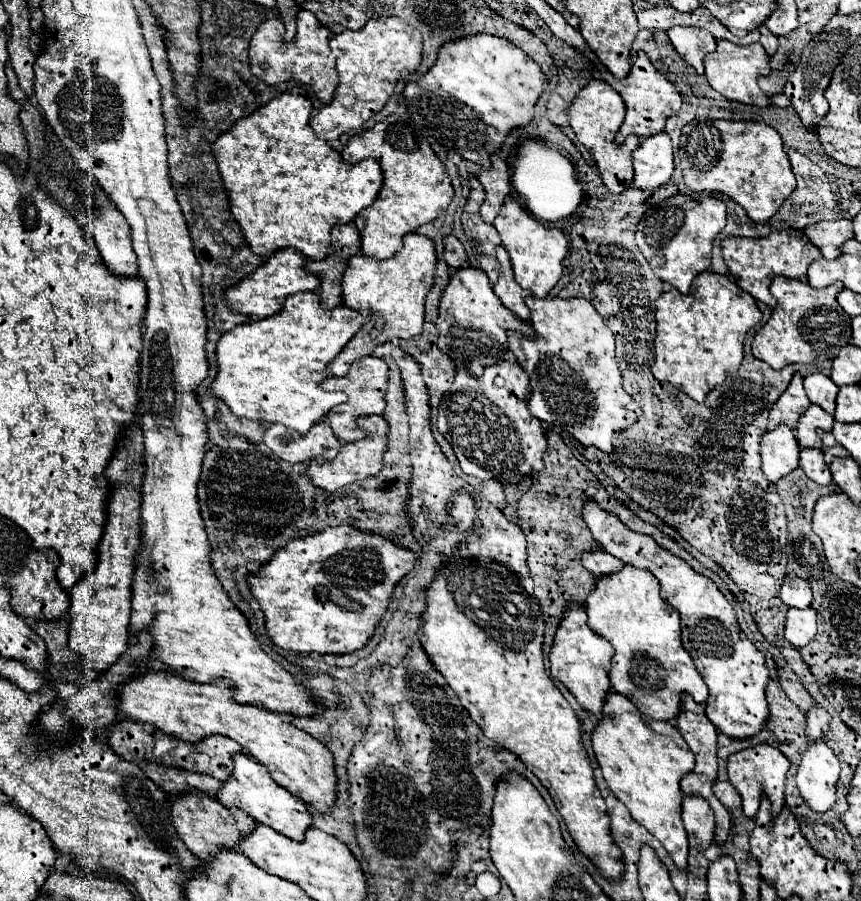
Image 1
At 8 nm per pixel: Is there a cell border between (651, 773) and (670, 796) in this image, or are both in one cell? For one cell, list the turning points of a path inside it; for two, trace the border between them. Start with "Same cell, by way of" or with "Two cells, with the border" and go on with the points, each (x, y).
Same cell, by way of (658, 786)

